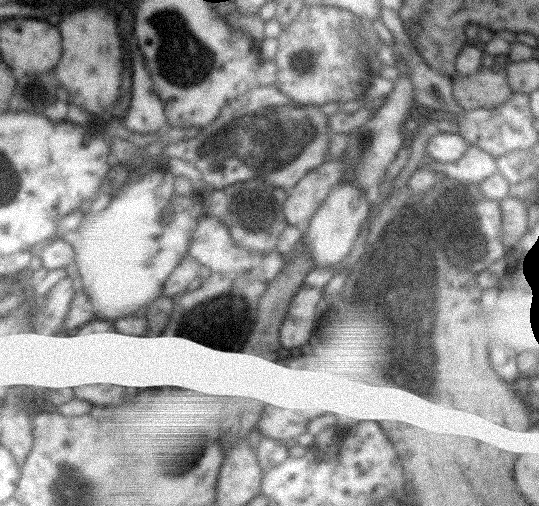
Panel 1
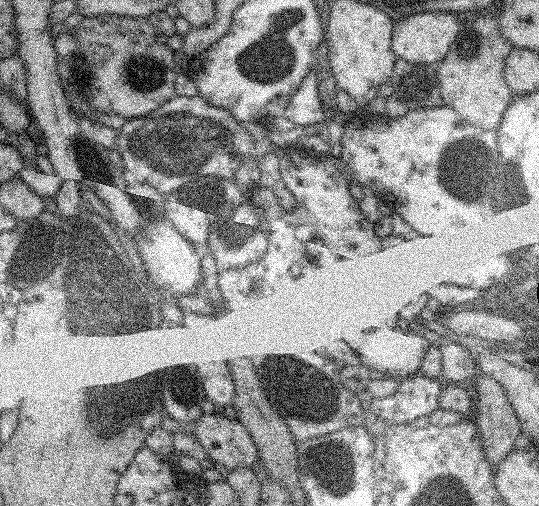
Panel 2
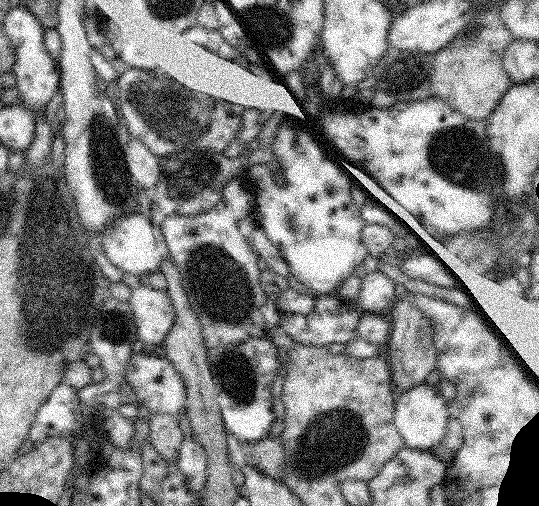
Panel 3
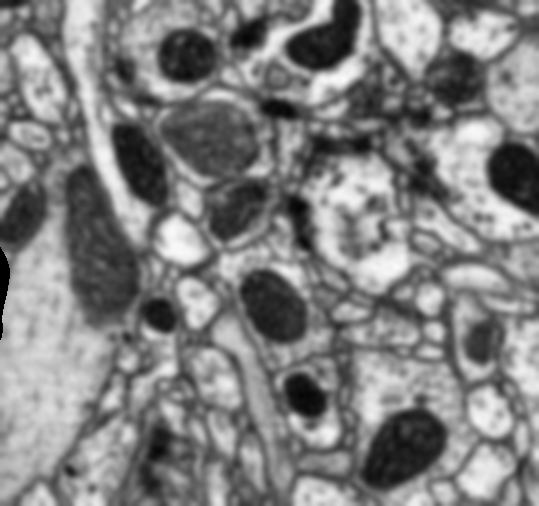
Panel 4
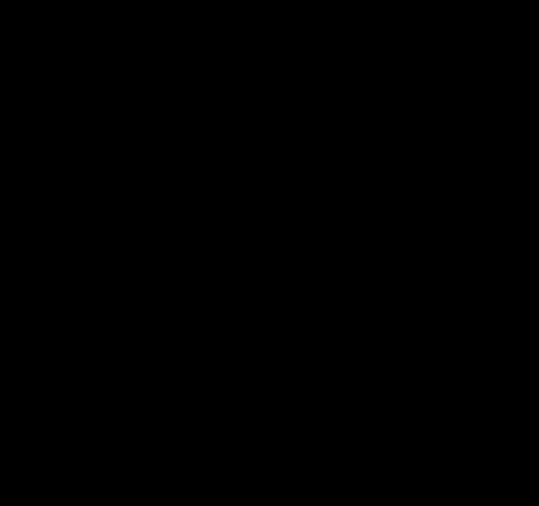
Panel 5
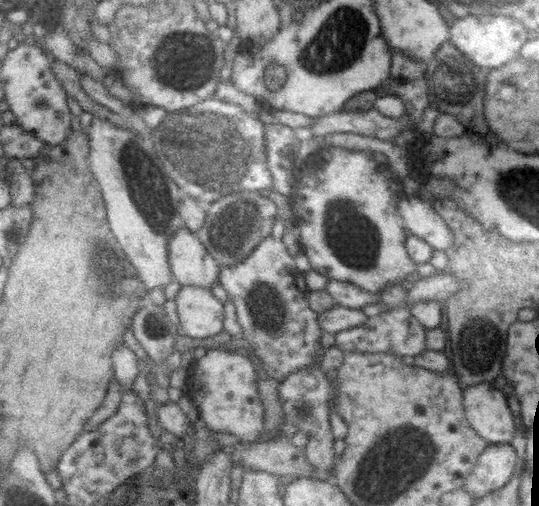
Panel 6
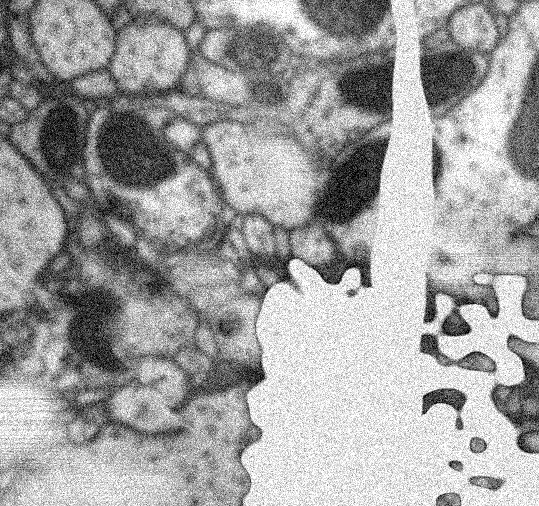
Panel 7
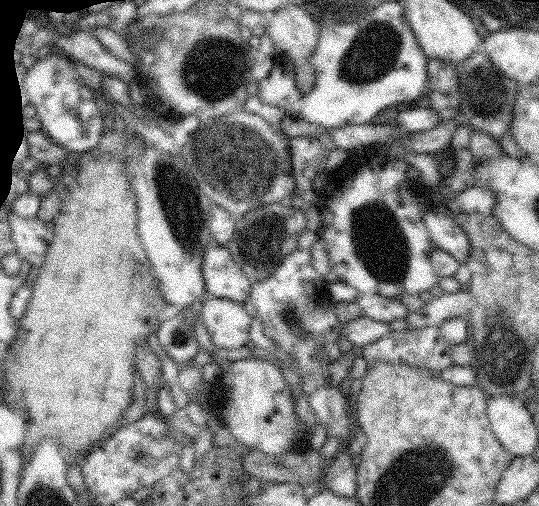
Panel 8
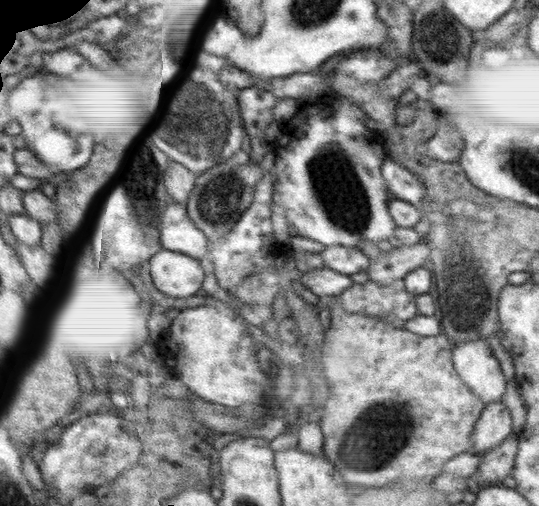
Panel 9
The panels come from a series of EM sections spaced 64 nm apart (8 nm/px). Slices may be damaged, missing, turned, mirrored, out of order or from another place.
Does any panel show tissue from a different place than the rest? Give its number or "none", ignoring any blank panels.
7

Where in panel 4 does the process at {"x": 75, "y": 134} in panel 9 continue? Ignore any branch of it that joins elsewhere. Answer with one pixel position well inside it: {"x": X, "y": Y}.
{"x": 44, "y": 91}

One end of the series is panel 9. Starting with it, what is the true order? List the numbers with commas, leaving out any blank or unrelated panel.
9, 8, 6, 4, 3, 2, 1

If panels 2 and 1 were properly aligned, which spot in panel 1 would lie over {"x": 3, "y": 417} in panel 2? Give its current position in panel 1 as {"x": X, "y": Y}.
{"x": 510, "y": 360}

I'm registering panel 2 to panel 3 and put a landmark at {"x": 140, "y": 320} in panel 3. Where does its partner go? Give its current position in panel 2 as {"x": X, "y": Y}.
{"x": 206, "y": 383}

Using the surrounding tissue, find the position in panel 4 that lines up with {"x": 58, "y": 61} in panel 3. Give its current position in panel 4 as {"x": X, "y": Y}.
{"x": 67, "y": 78}

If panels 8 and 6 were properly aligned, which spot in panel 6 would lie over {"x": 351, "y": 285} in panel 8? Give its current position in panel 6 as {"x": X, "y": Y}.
{"x": 325, "y": 272}

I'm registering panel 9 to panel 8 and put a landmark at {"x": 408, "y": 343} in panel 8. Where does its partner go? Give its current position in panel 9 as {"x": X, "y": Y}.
{"x": 372, "y": 295}

